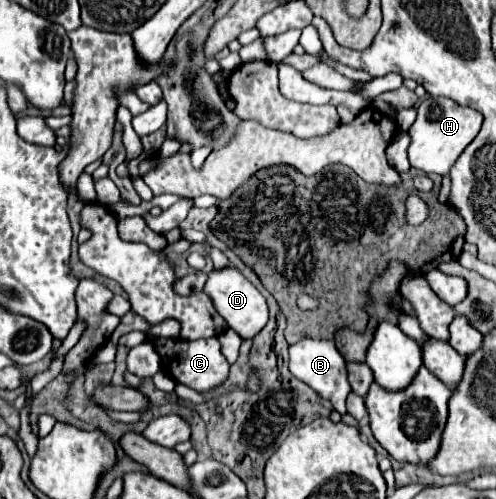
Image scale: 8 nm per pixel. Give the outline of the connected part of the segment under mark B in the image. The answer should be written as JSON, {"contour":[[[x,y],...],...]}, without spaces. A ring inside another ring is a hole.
{"contour":[[[301,338],[297,344],[289,346],[289,370],[295,378],[303,380],[305,384],[309,384],[319,396],[327,398],[333,408],[345,416],[347,410],[345,410],[345,398],[347,394],[351,392],[349,388],[349,382],[347,382],[347,368],[345,368],[345,358],[337,352],[335,348],[335,342],[333,340],[315,340],[315,338]]]}

